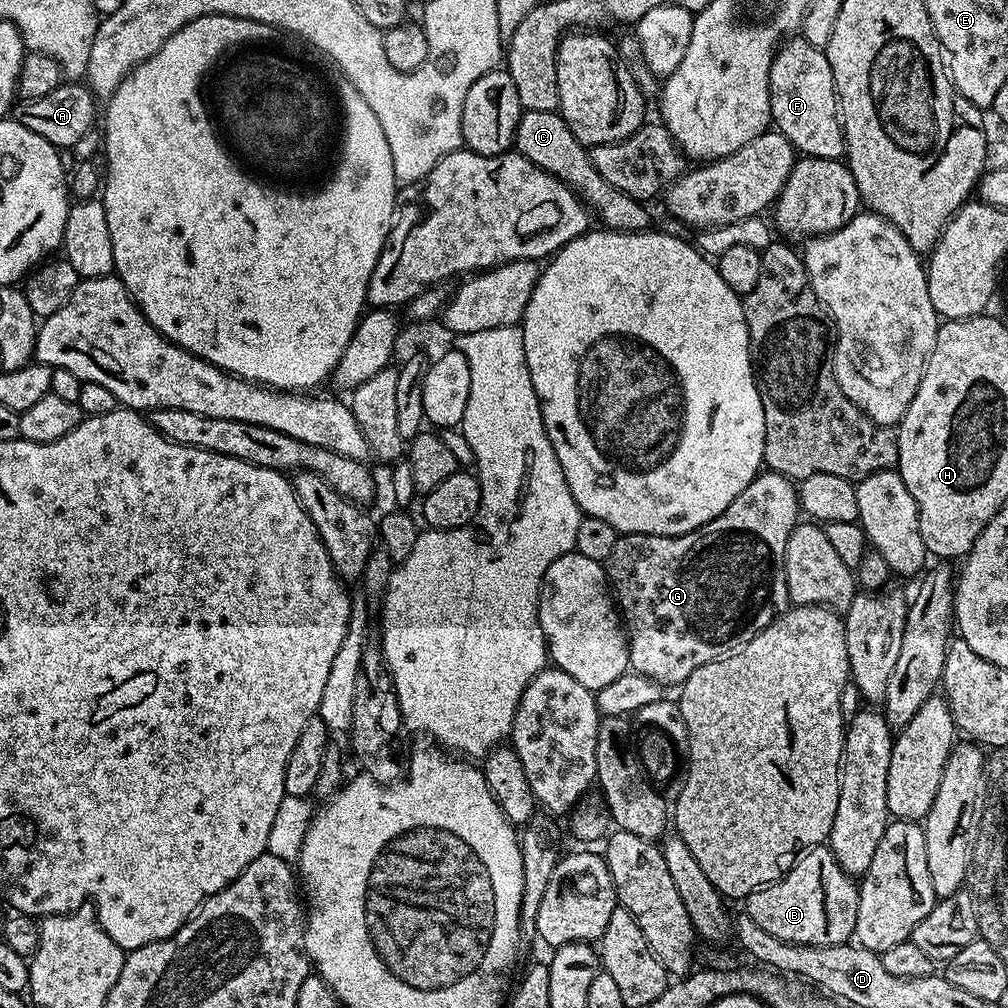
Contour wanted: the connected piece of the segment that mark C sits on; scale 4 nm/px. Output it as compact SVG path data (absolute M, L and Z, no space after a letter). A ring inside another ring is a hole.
M525 111L516 127L515 151L534 162L551 176L556 176L568 188L571 188L585 205L601 220L605 229L613 232L643 232L649 227L648 212L641 201L630 198L622 190L610 186L598 170L594 170L589 149L580 144L571 133L570 126L560 116L559 111ZM596 211L596 212L595 212Z

